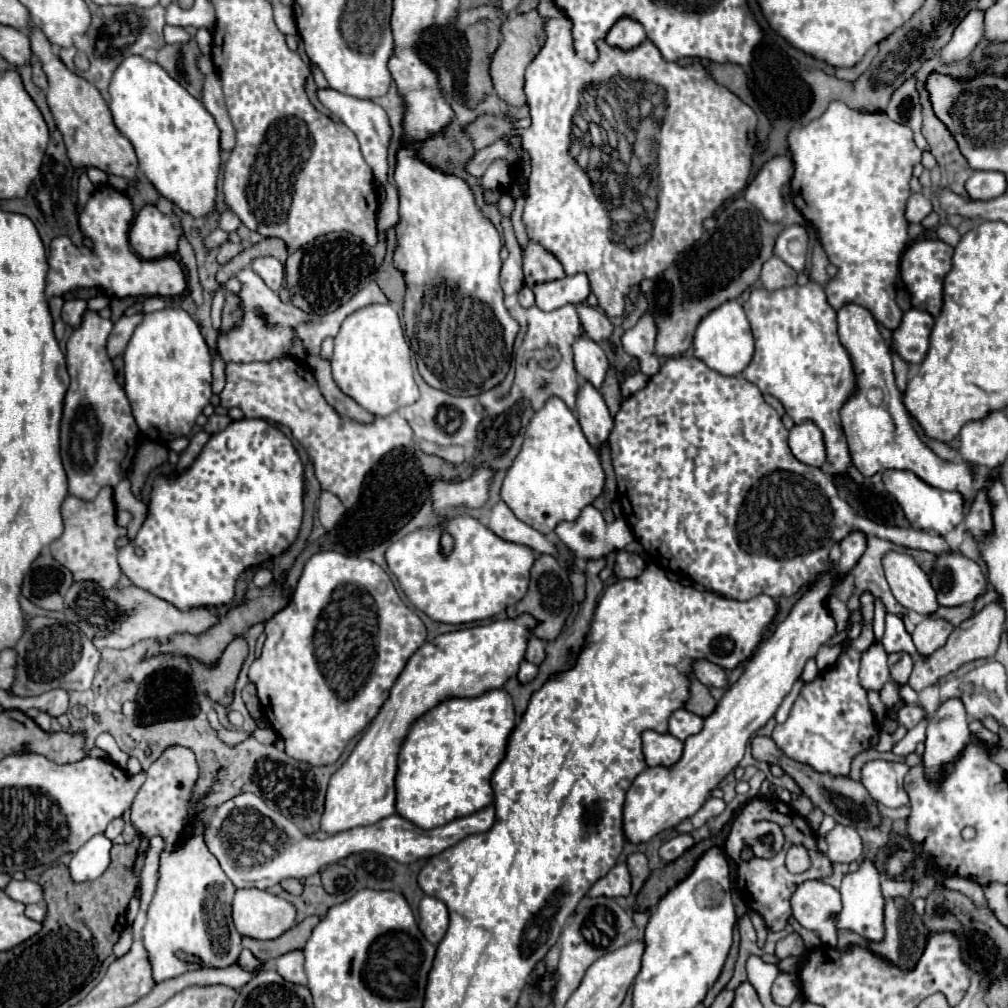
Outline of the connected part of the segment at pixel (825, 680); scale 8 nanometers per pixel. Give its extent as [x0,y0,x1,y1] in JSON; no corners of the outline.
[772,591,878,775]

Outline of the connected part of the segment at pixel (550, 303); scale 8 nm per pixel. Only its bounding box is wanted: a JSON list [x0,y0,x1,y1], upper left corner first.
[532,273,590,311]

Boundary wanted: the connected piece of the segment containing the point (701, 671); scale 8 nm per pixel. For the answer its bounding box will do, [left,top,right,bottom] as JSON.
[692,661,728,687]

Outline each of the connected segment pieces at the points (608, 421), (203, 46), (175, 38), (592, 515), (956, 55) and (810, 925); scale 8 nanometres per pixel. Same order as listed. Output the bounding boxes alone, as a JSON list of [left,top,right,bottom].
[[576,381,614,449],[196,29,212,55],[164,27,190,43],[556,505,635,559],[940,9,984,65],[790,881,842,947]]

